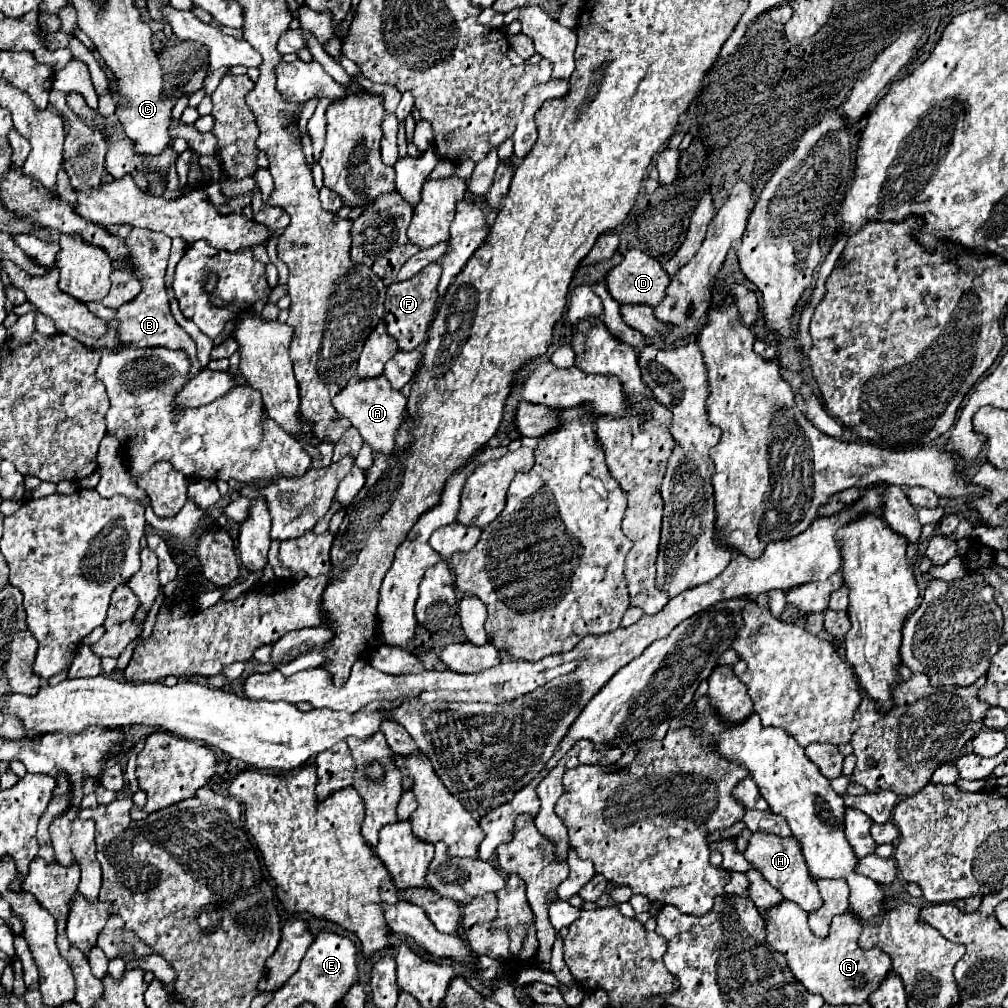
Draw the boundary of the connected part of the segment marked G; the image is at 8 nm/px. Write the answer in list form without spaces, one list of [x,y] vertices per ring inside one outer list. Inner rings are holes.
[[[783,900],[767,912],[767,938],[769,944],[787,958],[793,976],[811,992],[823,996],[827,1004],[865,1004],[867,998],[881,986],[881,980],[891,972],[893,964],[879,948],[861,950],[857,940],[861,922],[849,912],[835,916],[827,938],[815,936],[807,926],[807,914],[797,904]]]

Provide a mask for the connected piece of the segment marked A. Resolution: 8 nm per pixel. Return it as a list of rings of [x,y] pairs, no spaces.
[[[355,376],[353,380],[347,382],[347,386],[331,400],[337,412],[341,412],[345,418],[351,420],[351,424],[359,430],[363,440],[373,448],[373,452],[383,452],[389,454],[395,444],[395,432],[403,422],[405,414],[405,404],[407,398],[399,392],[393,390],[389,380],[385,376],[377,376],[373,380],[361,380]]]

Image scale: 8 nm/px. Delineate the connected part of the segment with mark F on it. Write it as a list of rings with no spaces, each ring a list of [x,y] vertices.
[[[431,262],[419,274],[415,274],[411,280],[387,286],[385,324],[387,324],[389,336],[393,336],[397,340],[401,352],[415,350],[419,344],[425,342],[427,326],[429,326],[429,322],[433,320],[433,314],[435,314],[439,278],[441,278],[441,266],[437,262]]]

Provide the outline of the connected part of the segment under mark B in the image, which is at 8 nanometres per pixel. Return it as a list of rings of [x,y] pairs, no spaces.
[[[133,228],[131,234],[125,238],[125,242],[129,244],[131,250],[131,258],[129,258],[129,266],[127,268],[133,276],[137,276],[143,284],[141,294],[129,302],[123,304],[117,310],[117,320],[119,320],[119,340],[123,344],[135,344],[137,348],[151,348],[151,346],[165,346],[169,350],[181,350],[189,356],[189,378],[197,376],[203,366],[197,360],[197,348],[195,342],[191,340],[191,336],[175,322],[171,310],[169,310],[169,298],[167,298],[167,290],[165,290],[165,270],[167,270],[167,260],[169,260],[169,252],[171,252],[171,240],[165,234],[159,232],[151,232],[145,228]]]

